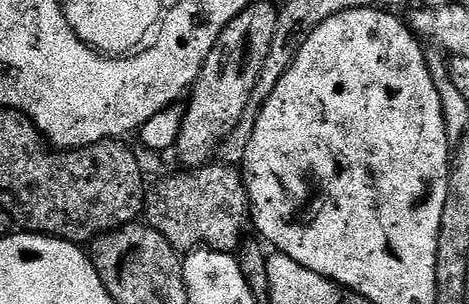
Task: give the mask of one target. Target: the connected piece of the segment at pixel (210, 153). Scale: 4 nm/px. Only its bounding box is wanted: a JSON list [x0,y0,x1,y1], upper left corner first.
[171,25,256,170]

